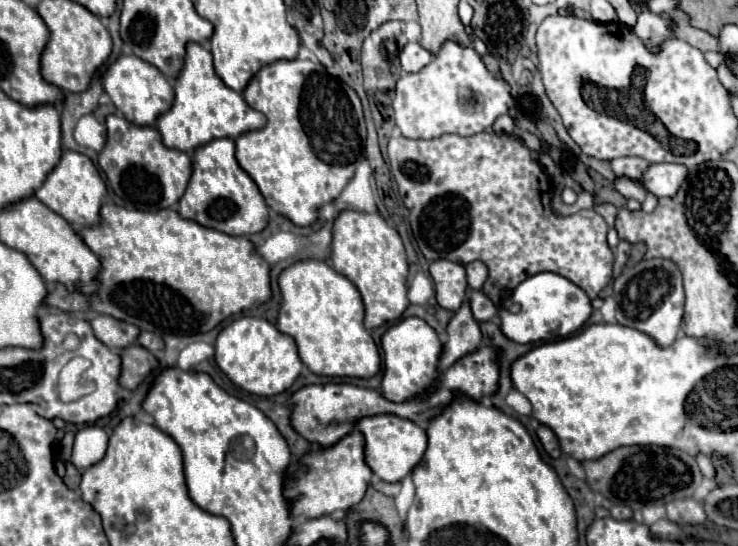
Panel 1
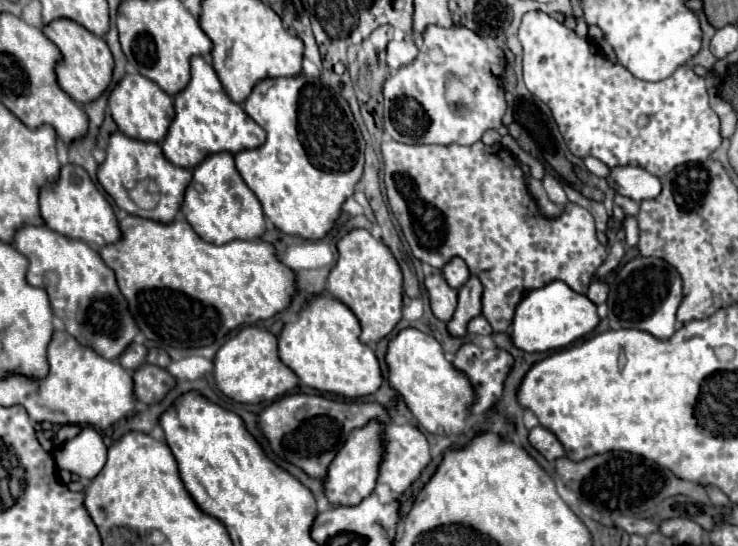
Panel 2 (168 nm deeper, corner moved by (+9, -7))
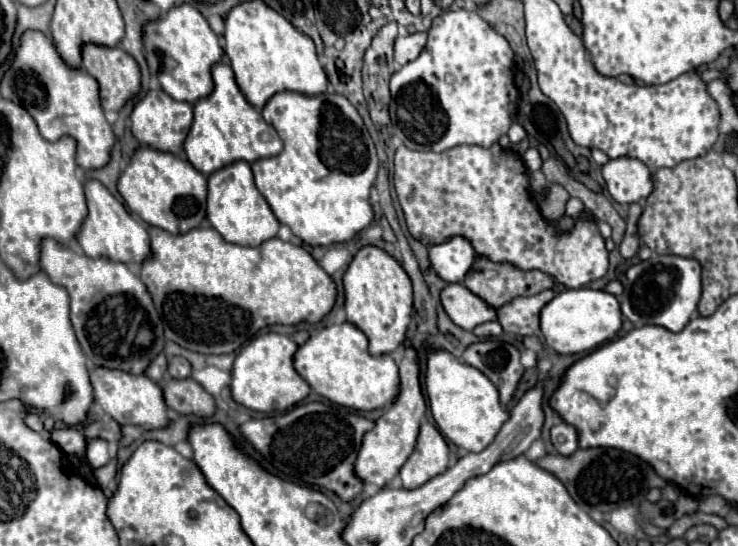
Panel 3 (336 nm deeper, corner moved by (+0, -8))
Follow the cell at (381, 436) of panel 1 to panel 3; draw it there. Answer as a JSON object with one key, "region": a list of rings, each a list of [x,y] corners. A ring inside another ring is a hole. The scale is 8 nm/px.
{"region":[[[423,423],[415,451],[409,455],[409,459],[399,471],[403,487],[407,489],[419,487],[433,479],[435,475],[441,475],[447,469],[447,465],[449,465],[449,447],[443,435],[431,423]]]}

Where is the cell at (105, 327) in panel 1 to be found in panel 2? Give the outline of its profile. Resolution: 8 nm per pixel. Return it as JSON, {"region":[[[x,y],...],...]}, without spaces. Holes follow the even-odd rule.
{"region":[[[132,342],[120,356],[118,356],[118,364],[124,366],[126,370],[136,370],[146,358],[146,346]]]}

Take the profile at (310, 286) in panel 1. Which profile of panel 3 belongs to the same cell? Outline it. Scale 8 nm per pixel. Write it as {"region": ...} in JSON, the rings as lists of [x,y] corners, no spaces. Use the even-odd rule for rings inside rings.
{"region":[[[351,323],[329,325],[329,327],[321,329],[319,333],[315,333],[305,345],[301,345],[297,349],[295,369],[299,371],[299,375],[309,383],[309,387],[315,393],[333,401],[335,405],[343,405],[343,407],[355,409],[355,411],[383,409],[383,407],[391,405],[399,393],[399,371],[397,371],[397,363],[393,361],[393,357],[391,355],[381,355],[381,357],[369,355],[367,337],[357,327],[351,327]]]}

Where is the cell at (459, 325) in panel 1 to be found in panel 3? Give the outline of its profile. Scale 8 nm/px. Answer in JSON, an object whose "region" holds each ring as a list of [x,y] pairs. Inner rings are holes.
{"region":[[[477,255],[477,261],[473,263],[473,267],[469,269],[469,273],[465,275],[463,285],[467,289],[471,289],[475,295],[479,295],[481,299],[485,299],[487,303],[491,303],[493,307],[503,307],[505,303],[513,301],[515,297],[529,297],[535,293],[541,293],[543,289],[551,289],[555,285],[555,277],[543,271],[523,271],[511,263],[495,263],[491,259],[487,259],[485,255]]]}

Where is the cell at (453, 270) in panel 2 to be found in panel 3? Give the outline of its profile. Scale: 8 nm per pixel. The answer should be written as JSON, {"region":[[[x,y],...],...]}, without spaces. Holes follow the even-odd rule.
{"region":[[[453,235],[443,243],[429,247],[429,261],[435,273],[447,283],[461,283],[475,261],[475,249],[469,239]]]}

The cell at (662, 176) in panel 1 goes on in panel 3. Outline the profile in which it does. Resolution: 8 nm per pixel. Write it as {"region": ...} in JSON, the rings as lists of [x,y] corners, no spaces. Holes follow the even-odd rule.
{"region":[[[617,157],[601,167],[609,195],[621,203],[631,205],[651,193],[651,169],[639,159]]]}

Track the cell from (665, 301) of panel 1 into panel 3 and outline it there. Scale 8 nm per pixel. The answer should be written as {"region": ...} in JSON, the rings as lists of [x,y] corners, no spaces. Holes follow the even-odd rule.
{"region":[[[653,255],[639,265],[629,267],[625,293],[621,295],[623,315],[637,327],[661,325],[669,331],[681,331],[697,309],[701,297],[701,265],[697,259],[677,255]]]}

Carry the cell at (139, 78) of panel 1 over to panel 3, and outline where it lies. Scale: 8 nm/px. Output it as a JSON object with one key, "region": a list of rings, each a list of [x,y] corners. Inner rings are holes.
{"region":[[[161,89],[149,91],[147,97],[141,99],[131,113],[131,131],[137,137],[137,141],[141,145],[155,147],[157,151],[167,151],[173,155],[179,155],[183,151],[183,141],[191,129],[191,123],[193,123],[193,105],[175,101]]]}

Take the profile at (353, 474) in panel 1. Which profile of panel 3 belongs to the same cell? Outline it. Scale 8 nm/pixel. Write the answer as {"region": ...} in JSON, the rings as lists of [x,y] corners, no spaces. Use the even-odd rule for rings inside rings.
{"region":[[[411,345],[405,347],[403,361],[399,363],[399,375],[401,375],[399,397],[389,405],[383,417],[377,419],[375,427],[363,437],[363,445],[361,445],[357,463],[355,463],[355,471],[359,479],[363,479],[365,483],[375,483],[375,485],[389,483],[399,473],[399,469],[403,467],[403,463],[407,461],[407,457],[411,455],[417,443],[421,417],[425,415],[427,407],[425,407],[423,393],[421,393],[421,383],[419,383],[419,355]]]}

